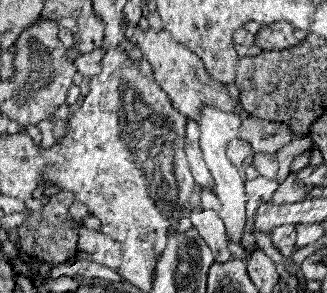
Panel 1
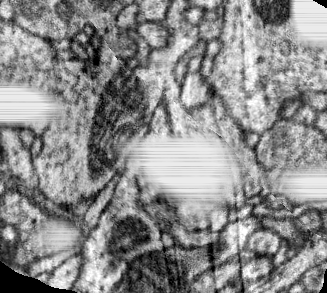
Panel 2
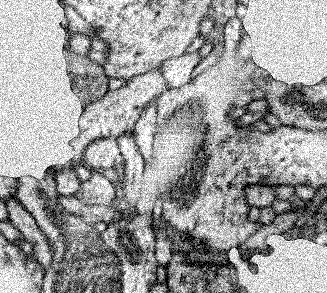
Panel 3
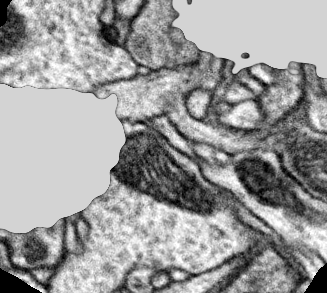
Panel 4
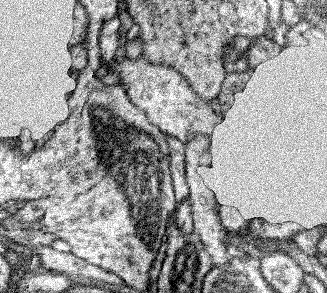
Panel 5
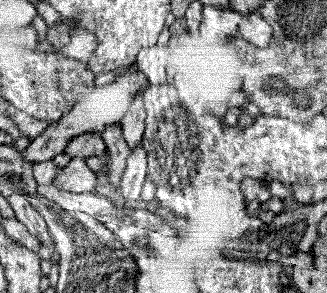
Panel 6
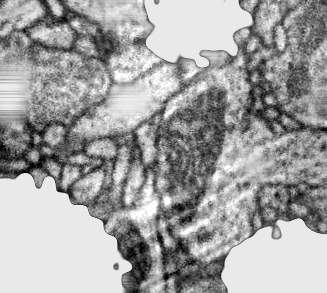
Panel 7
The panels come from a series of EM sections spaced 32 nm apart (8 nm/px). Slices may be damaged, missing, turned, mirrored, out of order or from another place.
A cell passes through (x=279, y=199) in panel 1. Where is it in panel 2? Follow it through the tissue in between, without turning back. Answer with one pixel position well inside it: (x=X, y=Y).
(x=265, y=243)

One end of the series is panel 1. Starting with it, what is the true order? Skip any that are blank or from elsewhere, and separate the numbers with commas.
1, 5, 4, 7, 2, 3, 6

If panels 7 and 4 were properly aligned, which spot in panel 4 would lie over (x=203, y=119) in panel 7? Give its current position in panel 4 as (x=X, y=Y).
(x=125, y=157)

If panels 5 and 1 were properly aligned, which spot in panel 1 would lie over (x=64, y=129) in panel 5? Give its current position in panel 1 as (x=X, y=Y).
(x=81, y=129)

